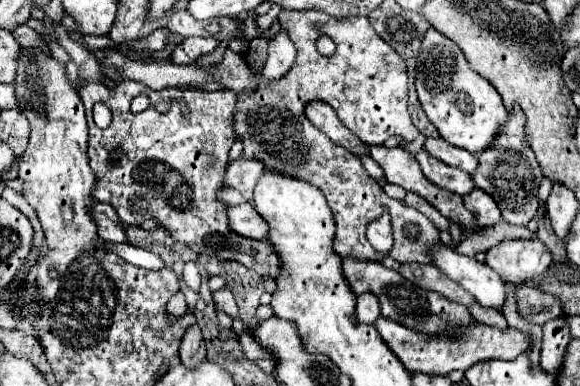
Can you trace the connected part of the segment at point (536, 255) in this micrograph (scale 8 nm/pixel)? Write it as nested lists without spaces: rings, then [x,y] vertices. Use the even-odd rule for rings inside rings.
[[[505,239],[487,251],[485,263],[501,275],[503,281],[521,285],[545,273],[553,255],[541,239]]]

